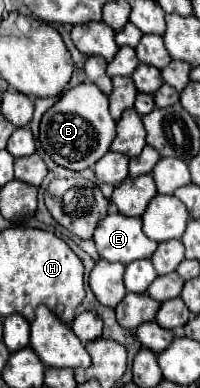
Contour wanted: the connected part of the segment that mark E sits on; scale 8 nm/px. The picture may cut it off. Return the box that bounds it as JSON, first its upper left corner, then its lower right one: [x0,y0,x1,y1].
[94,212,158,264]

